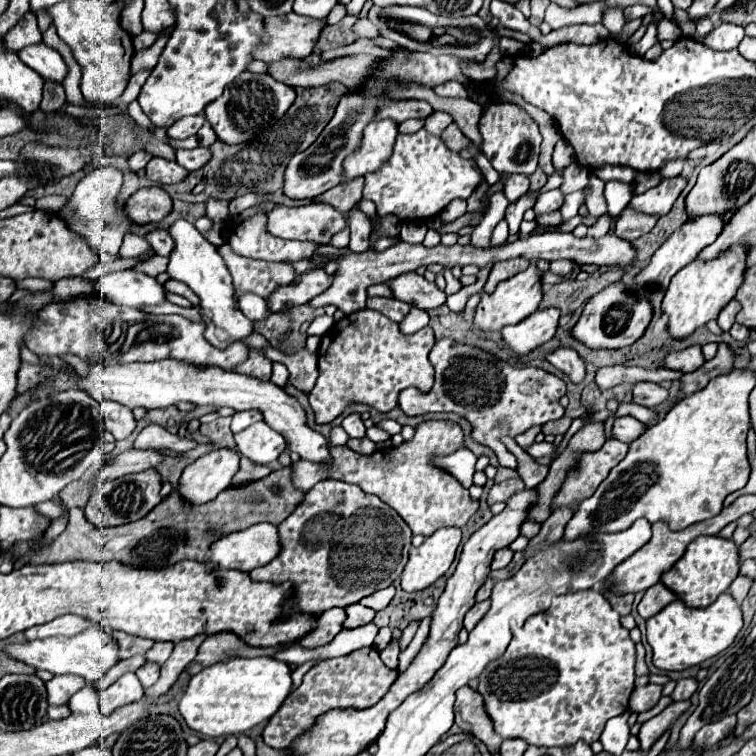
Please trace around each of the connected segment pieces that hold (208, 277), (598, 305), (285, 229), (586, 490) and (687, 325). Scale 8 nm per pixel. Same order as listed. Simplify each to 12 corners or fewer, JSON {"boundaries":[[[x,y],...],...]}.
{"boundaries":[[[175,221],[167,273],[201,299],[217,349],[249,337],[223,257],[191,223]],[[611,283],[585,305],[573,337],[595,349],[635,343],[647,299]],[[327,203],[275,207],[273,237],[329,245],[345,215]],[[607,439],[581,455],[553,499],[553,509],[591,497],[627,455],[627,443]],[[747,247],[695,259],[663,299],[669,333],[717,319],[747,269]]]}

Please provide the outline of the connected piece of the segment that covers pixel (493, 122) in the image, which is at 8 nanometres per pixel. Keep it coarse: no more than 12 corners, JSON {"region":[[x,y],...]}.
{"region":[[515,103],[479,119],[481,151],[501,177],[537,169],[541,133]]}

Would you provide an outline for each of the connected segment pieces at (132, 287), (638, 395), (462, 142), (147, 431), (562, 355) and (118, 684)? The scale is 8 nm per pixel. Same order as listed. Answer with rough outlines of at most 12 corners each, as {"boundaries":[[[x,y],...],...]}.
{"boundaries":[[[117,271],[97,281],[111,303],[127,307],[165,301],[157,279]],[[635,383],[633,403],[657,407],[667,389],[657,383]],[[451,123],[441,139],[453,151],[461,151],[471,141]],[[159,425],[145,427],[135,449],[173,449],[197,447],[191,437],[171,435]],[[557,347],[545,361],[573,383],[585,377],[583,359],[571,347]],[[135,673],[119,677],[99,693],[101,713],[139,701],[143,687]]]}

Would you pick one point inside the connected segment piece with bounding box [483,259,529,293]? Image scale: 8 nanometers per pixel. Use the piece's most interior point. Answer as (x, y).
(502, 270)

